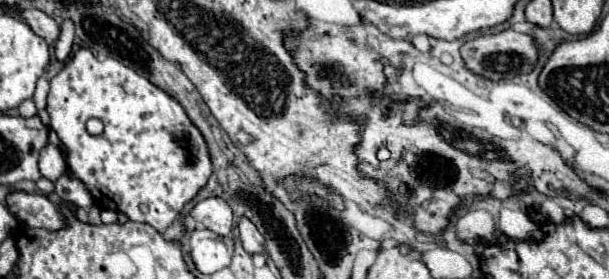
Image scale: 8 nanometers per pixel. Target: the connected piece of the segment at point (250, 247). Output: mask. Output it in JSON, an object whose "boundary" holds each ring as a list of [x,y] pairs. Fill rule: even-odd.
{"boundary":[[[247,217],[239,219],[237,229],[239,229],[239,239],[243,243],[243,249],[247,253],[263,253],[265,251],[265,239],[263,239],[263,235],[257,231],[257,227]]]}

